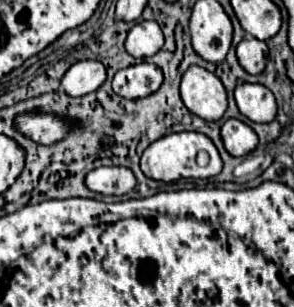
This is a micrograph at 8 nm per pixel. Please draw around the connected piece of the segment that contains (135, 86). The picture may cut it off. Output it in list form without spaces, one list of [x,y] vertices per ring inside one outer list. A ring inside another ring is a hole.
[[[136,63],[120,69],[112,79],[112,87],[124,99],[140,99],[158,91],[162,81],[164,77],[160,67],[152,63]]]

